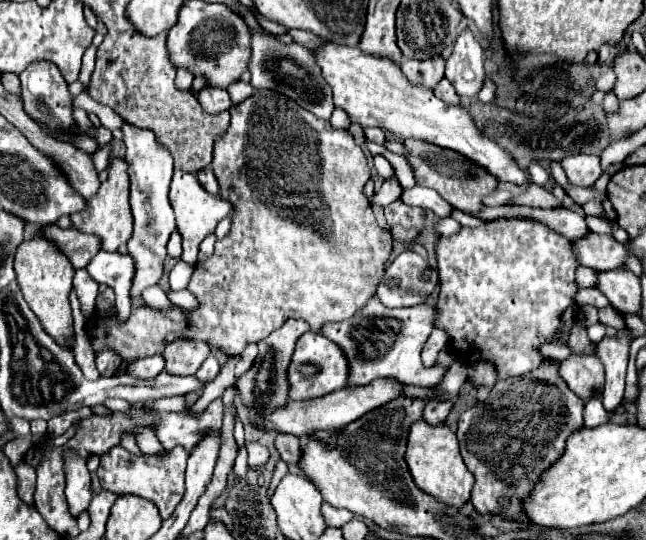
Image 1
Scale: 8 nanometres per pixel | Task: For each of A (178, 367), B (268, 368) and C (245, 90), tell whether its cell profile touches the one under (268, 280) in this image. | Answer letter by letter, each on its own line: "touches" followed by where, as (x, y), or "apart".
A: touches (189, 339)
B: touches (284, 323)
C: touches (245, 98)

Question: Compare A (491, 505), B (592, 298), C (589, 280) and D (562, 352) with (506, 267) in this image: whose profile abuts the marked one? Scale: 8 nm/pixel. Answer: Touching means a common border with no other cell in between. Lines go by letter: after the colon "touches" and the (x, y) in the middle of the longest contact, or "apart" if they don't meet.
A: touches (523, 374)
B: touches (575, 296)
C: touches (575, 277)
D: touches (543, 345)

